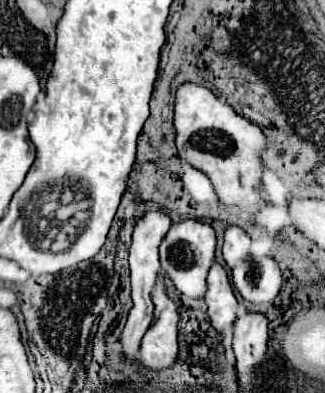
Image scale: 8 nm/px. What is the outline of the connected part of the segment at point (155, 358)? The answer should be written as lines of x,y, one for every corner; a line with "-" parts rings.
155,285
153,303
155,303
155,315
149,331
141,341
139,363
147,369
159,371
171,367
177,361
179,313
177,313
177,305
163,291
163,285

